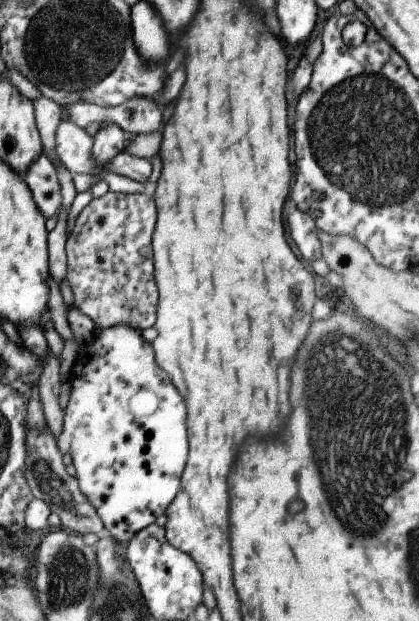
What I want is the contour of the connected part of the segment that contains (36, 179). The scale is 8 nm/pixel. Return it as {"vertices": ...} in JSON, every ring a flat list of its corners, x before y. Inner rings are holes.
{"vertices":[[39,154,26,171,25,183,32,191,33,199,48,220,61,208,61,186,52,161]]}

